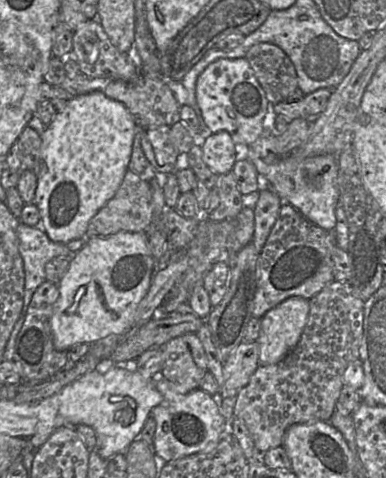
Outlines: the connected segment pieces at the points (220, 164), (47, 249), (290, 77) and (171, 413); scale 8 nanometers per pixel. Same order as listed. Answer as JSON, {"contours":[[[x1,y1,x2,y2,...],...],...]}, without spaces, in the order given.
{"contours":[[[220,131,218,133,210,134,202,145,203,161,205,164,218,175,226,175,232,172,234,164,240,159,239,153,241,152,241,146,249,145,237,145,234,143,232,136,227,131]],[[19,222,17,228,18,248,25,272,24,303,27,311,35,290,46,280,45,265,56,256,69,257,71,251,66,243,52,241,45,231]],[[260,42,252,45,245,57,271,104,285,101,299,89,296,69,279,46]],[[162,376,153,378,163,400,151,410,156,422,152,449,159,460,166,462,215,448,222,436,229,432,226,420,213,398,200,388,186,394,174,390,174,384]]]}

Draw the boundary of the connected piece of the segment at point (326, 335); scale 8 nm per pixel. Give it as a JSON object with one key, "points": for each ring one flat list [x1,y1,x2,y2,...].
{"points":[[329,283,309,299,308,320,297,345,279,363,259,365,248,384,239,391,234,405,234,417,245,423,257,450,265,453,271,448,282,446,285,431,293,424,330,420,345,386,344,373,352,361,360,358,364,308,365,301,357,295,357,288,352,283]]}

